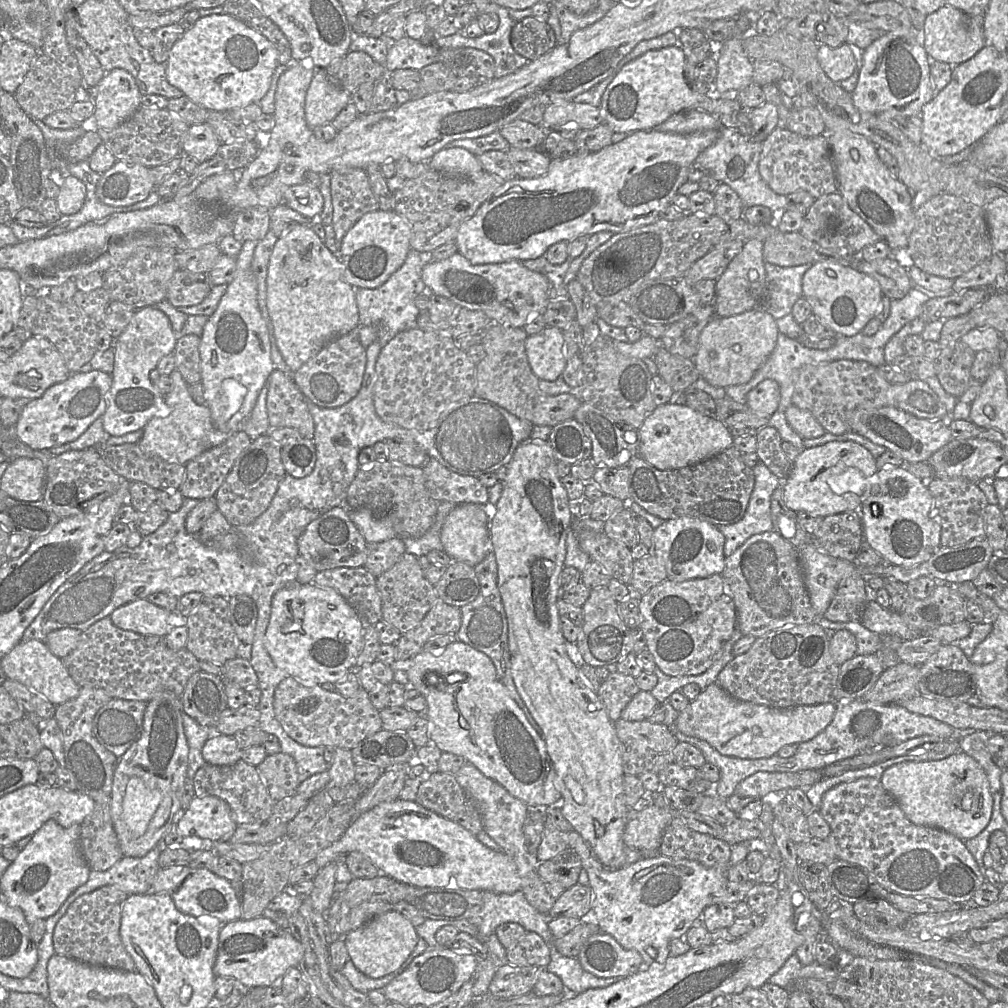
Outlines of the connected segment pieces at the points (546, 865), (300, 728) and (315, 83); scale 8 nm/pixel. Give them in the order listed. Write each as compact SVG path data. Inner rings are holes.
M567 848L556 857L537 863L536 871L545 884L559 883L565 889L577 884L582 862L578 854Z
M286 677L274 693L275 716L287 735L303 746L333 746L351 750L365 738L382 729L380 711L372 704L369 693L360 688L352 697L344 697L335 692L324 690L320 685L307 686L292 677Z
M315 68L305 102L308 126L313 129L316 126L331 123L351 101L351 95L329 79L326 69Z

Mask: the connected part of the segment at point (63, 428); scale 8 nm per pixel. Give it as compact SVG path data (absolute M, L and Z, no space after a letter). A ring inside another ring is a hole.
M102 371L72 373L63 382L49 387L37 399L30 400L14 425L19 439L32 449L48 449L76 440L101 417L107 406L112 376Z

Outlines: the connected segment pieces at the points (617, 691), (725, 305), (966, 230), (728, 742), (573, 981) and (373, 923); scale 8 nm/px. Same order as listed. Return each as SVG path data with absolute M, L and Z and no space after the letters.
M616 671L610 673L608 678L601 683L597 695L614 723L621 719L622 711L639 691L634 677Z
M757 239L748 240L717 280L714 300L715 315L730 317L755 309L765 293L765 278L763 242Z
M941 193L915 211L908 252L922 271L956 279L995 253L987 229L985 209L961 197Z
M716 682L679 712L674 731L707 741L720 754L744 759L768 758L784 746L807 742L822 732L836 712L833 702L801 705L792 708L773 708L738 700Z
M548 943L550 950L550 962L545 968L557 975L569 996L581 994L589 989L605 988L620 980L620 978L601 978L586 971L577 958L566 957Z
M397 911L383 913L343 936L354 966L370 978L378 979L399 969L415 949L419 936L413 924Z

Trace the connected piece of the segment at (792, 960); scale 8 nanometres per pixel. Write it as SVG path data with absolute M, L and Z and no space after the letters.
M839 950L839 961L837 965L829 968L817 962L803 965L797 955L793 954L786 960L783 966L770 977L769 982L791 991L792 985L796 980L816 978L833 981L853 958L854 957L846 951Z

